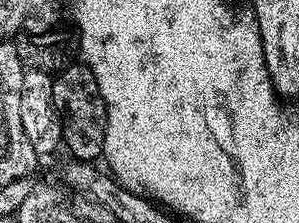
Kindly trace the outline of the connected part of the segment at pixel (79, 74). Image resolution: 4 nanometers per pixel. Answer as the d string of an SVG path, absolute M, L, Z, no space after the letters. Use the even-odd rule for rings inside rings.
M71 64L53 75L52 100L62 121L62 141L70 149L69 157L79 162L94 162L102 158L106 135L106 105L100 96L96 76L84 64Z

